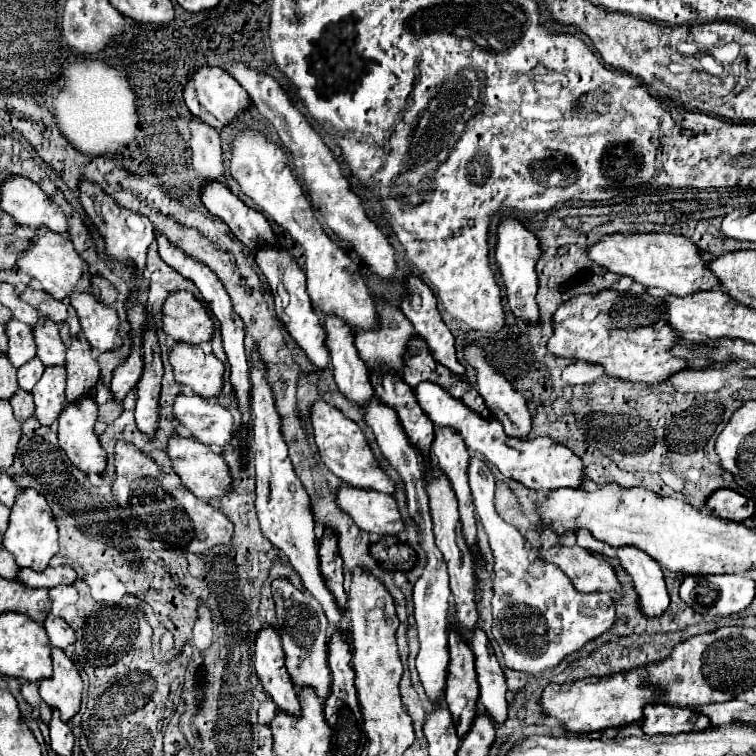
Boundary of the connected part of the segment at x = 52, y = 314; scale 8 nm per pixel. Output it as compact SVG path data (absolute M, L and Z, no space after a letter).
M26 287L24 293L20 295L22 301L26 301L28 305L32 305L34 309L38 309L44 317L52 319L54 323L68 323L70 325L70 333L76 337L78 331L80 331L80 325L78 325L78 317L74 313L74 307L70 303L64 303L64 301L58 301L50 295L46 295L44 291L40 289L32 289L32 287Z

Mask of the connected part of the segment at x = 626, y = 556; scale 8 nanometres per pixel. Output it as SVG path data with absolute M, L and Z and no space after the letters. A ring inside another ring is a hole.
M576 533L576 537L580 547L618 559L622 569L634 581L634 589L638 593L638 607L646 617L664 615L670 605L664 575L662 569L658 569L658 565L654 565L654 561L646 557L646 553L638 553L638 549L614 549L610 545L602 545L602 541L594 541L590 533Z

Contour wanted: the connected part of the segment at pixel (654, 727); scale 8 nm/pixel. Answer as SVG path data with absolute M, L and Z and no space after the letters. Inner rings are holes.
M648 703L644 707L644 719L642 719L642 731L646 737L662 733L662 735L676 735L676 733L688 733L688 731L702 731L710 727L708 717L684 709L684 707L668 707L662 703Z

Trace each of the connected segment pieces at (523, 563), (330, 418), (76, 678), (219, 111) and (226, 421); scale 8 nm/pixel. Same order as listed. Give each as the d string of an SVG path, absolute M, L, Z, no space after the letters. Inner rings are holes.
M470 457L468 479L476 515L488 533L494 553L492 635L504 653L504 663L510 669L526 673L556 667L566 655L608 631L616 617L608 615L608 607L598 607L598 593L576 591L562 571L554 571L554 565L542 561L536 551L524 549L524 535L516 527L504 523L494 509L494 477L482 459Z
M318 399L318 401L314 401L314 405L310 409L310 421L312 421L312 429L314 429L314 441L320 451L320 459L336 477L340 477L346 485L352 485L352 487L394 493L394 483L380 469L378 461L374 459L370 447L366 443L364 433L352 419L344 417L342 411L338 411L324 399Z
M52 647L52 677L40 681L40 695L50 705L60 709L64 721L76 715L82 697L82 679L72 659L58 647Z
M210 67L210 69L200 69L198 73L194 73L194 77L186 83L184 89L184 101L188 105L188 109L192 111L192 115L196 119L200 119L202 123L210 125L212 129L224 129L226 125L230 125L232 121L236 121L240 115L250 111L250 97L246 95L246 91L238 85L238 81L226 73L220 67Z
M178 395L172 409L174 419L180 421L198 441L218 447L230 443L234 419L230 411L216 401L208 401L198 395Z

